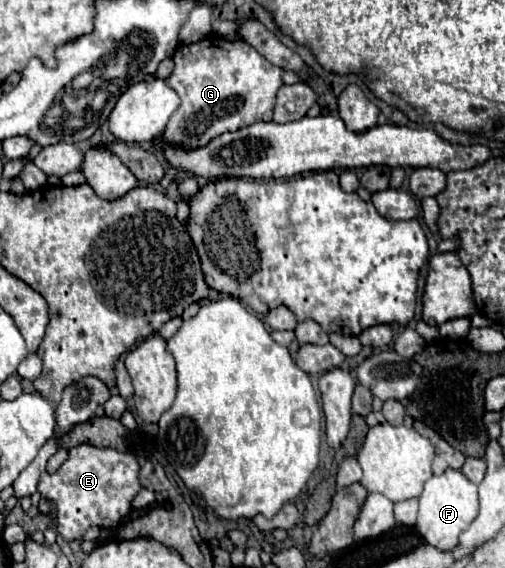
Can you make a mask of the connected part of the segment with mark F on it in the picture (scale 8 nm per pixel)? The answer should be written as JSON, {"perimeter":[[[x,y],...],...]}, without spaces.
{"perimeter":[[[447,468],[441,476],[431,476],[425,482],[425,490],[419,496],[419,516],[415,526],[427,544],[443,552],[449,552],[451,548],[455,548],[459,534],[467,530],[469,524],[475,520],[477,512],[479,512],[477,484],[467,480],[461,470]]]}

